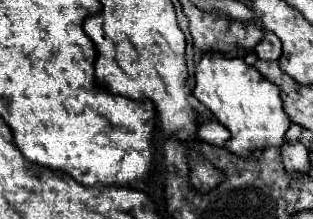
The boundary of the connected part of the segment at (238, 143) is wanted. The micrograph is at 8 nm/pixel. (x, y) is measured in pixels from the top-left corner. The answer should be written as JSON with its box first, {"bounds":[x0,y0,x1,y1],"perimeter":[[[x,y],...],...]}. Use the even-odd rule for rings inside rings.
{"bounds":[194,50,290,154],"perimeter":[[[206,50],[196,64],[194,70],[194,96],[208,108],[212,114],[230,130],[230,140],[226,142],[226,148],[232,150],[234,154],[248,154],[248,150],[256,150],[256,146],[282,146],[284,134],[290,128],[288,116],[284,114],[282,108],[282,98],[280,98],[280,88],[272,82],[268,82],[254,66],[248,66],[242,58],[228,58],[222,52],[216,50]]]}

